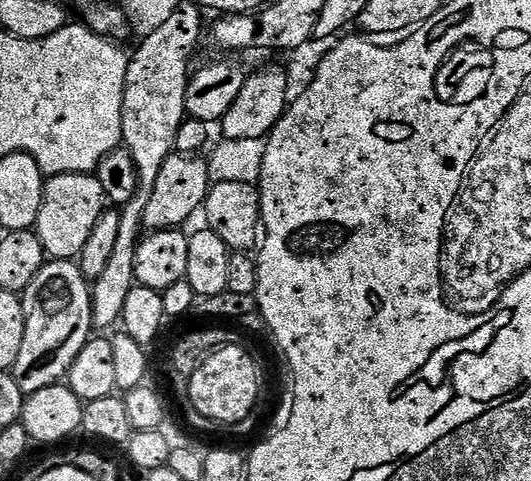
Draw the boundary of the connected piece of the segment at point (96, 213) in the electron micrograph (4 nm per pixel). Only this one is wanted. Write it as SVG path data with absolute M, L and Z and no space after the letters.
M75 172L50 176L44 185L44 201L41 202L34 231L52 260L75 261L105 211L104 187L95 175Z

